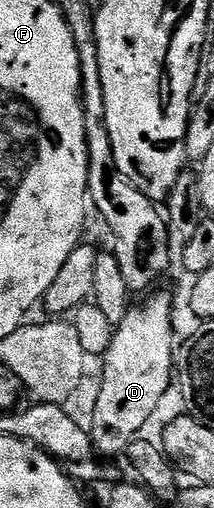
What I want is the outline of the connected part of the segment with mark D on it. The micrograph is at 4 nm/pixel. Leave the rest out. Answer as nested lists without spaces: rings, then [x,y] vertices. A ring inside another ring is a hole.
[[[154,292],[149,302],[146,303],[142,309],[137,309],[137,307],[130,308],[129,314],[125,316],[123,319],[123,323],[119,326],[116,326],[115,332],[113,334],[113,342],[111,343],[111,347],[108,351],[105,352],[105,356],[103,358],[103,366],[99,369],[99,374],[101,378],[101,386],[99,387],[99,399],[98,403],[95,404],[95,419],[94,426],[91,427],[89,431],[90,437],[93,438],[93,448],[97,450],[98,454],[102,458],[108,459],[108,457],[117,457],[126,452],[128,450],[129,445],[132,441],[138,440],[141,428],[144,427],[145,424],[148,423],[149,420],[153,417],[153,412],[156,411],[157,408],[161,405],[161,400],[165,397],[165,392],[169,389],[169,381],[171,385],[171,378],[175,373],[175,345],[173,349],[173,305],[169,302],[169,297],[165,293],[157,293]]]

